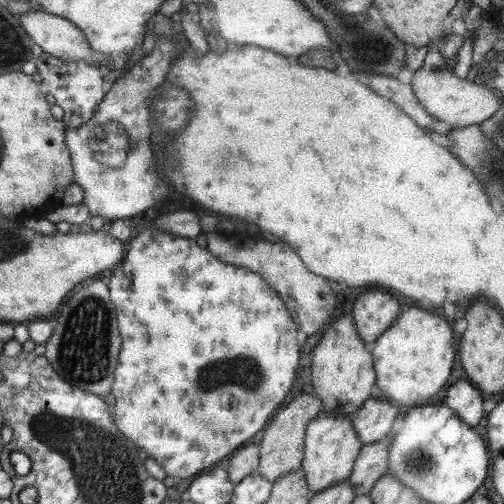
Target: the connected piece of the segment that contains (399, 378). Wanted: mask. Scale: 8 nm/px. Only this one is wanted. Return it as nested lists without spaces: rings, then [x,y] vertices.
[[[420,308],[403,311],[372,344],[378,396],[399,407],[425,406],[451,374],[451,364],[455,360],[453,346],[451,328],[443,318]]]

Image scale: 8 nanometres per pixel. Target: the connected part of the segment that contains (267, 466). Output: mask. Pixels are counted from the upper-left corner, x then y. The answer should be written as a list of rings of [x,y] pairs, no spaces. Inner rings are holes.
[[[297,394],[293,396],[293,401],[288,401],[288,404],[283,407],[281,412],[276,412],[272,416],[271,424],[263,431],[261,441],[259,442],[259,464],[256,473],[259,476],[269,480],[271,483],[275,478],[297,470],[301,467],[303,447],[305,446],[305,430],[310,420],[313,420],[317,414],[321,412],[321,402],[313,395]]]

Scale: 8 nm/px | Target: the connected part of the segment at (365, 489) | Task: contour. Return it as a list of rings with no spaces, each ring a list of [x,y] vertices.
[[[391,434],[371,444],[362,444],[354,468],[349,474],[349,484],[354,489],[355,497],[368,494],[373,484],[386,474],[387,451],[391,445]]]

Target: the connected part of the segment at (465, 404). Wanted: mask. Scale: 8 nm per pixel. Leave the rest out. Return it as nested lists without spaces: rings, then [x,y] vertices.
[[[455,382],[449,388],[445,396],[445,405],[455,411],[459,420],[471,427],[475,427],[483,418],[481,392],[476,387],[469,386],[467,382]]]

